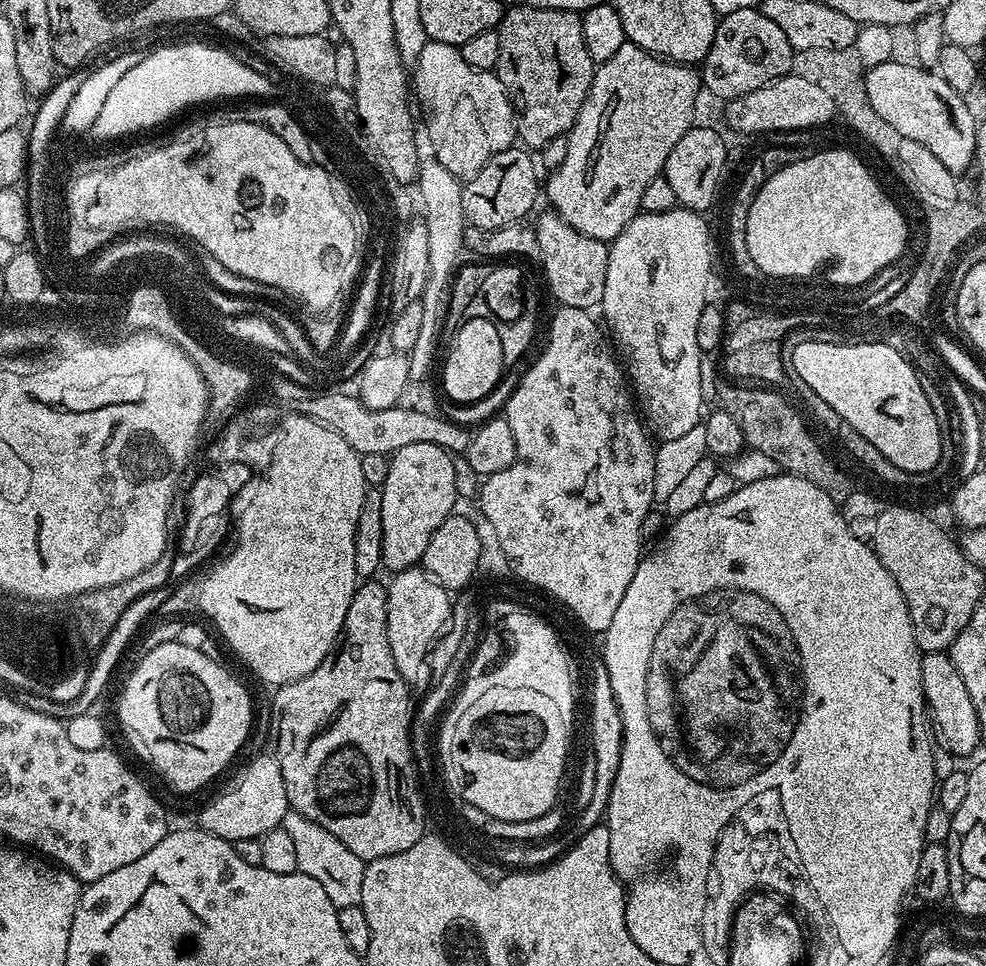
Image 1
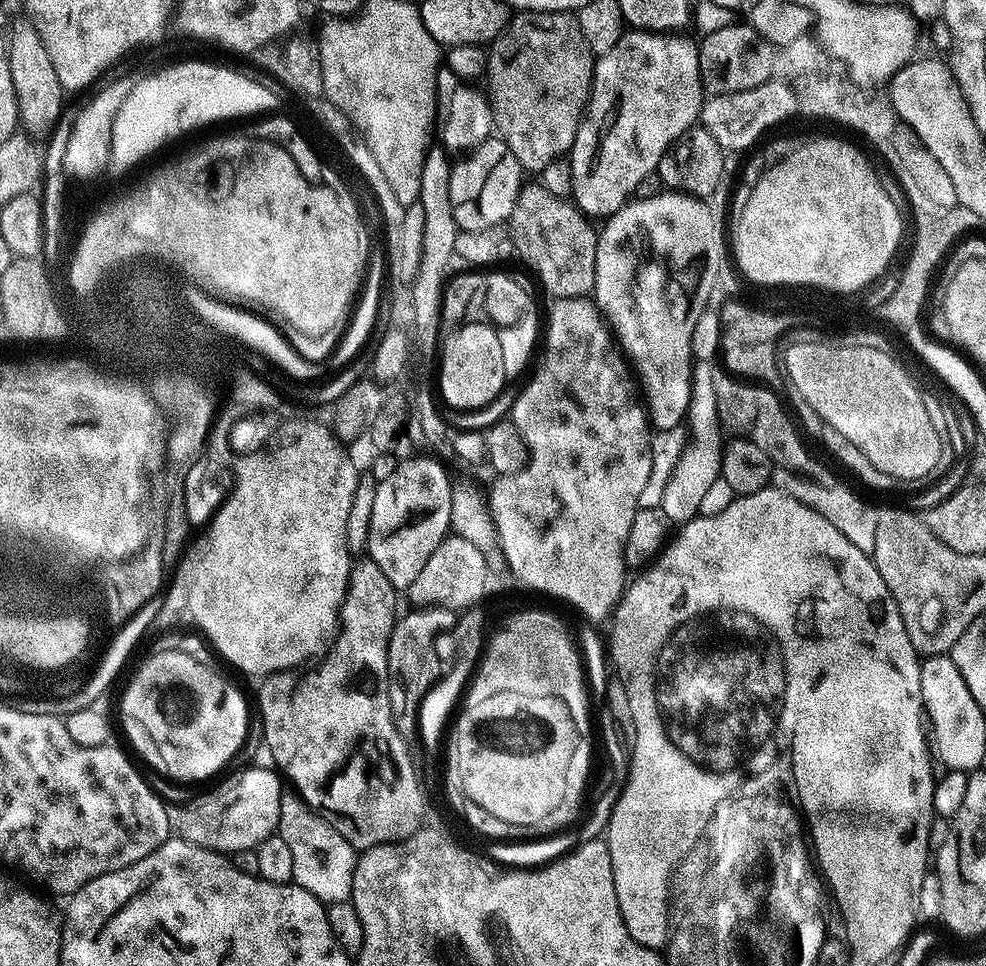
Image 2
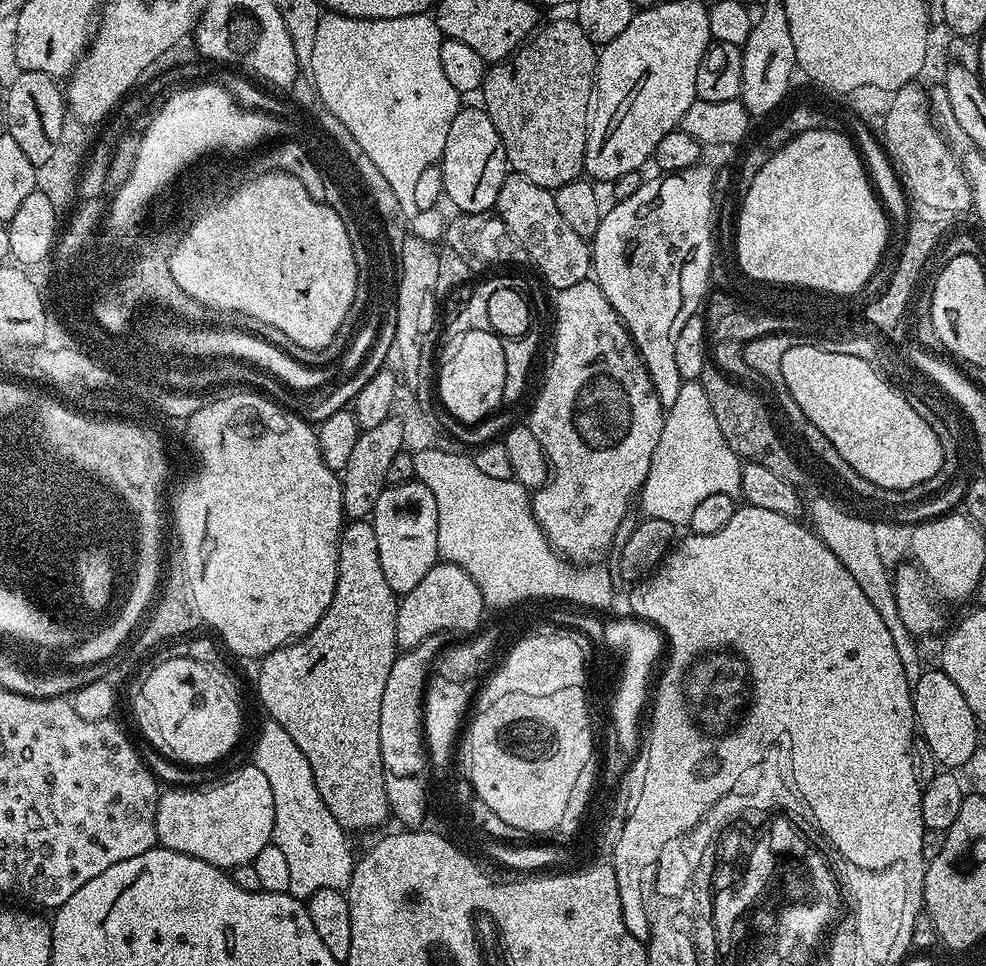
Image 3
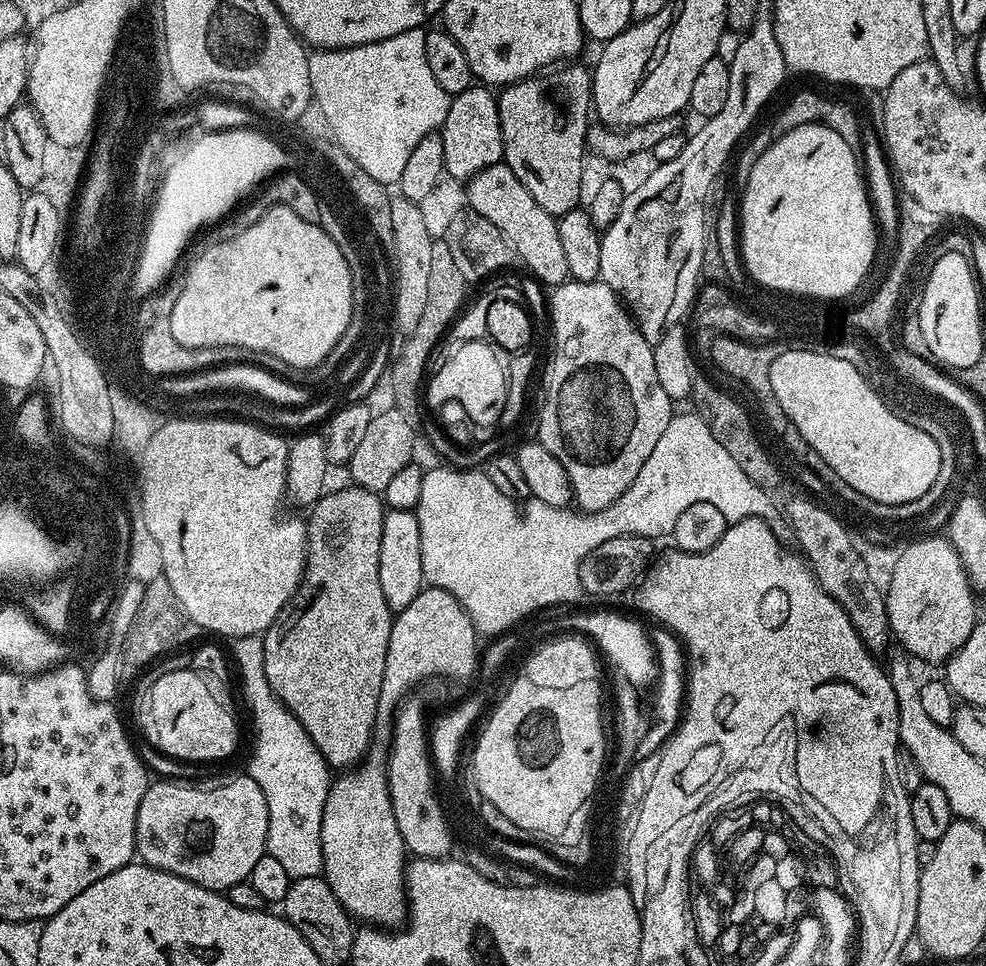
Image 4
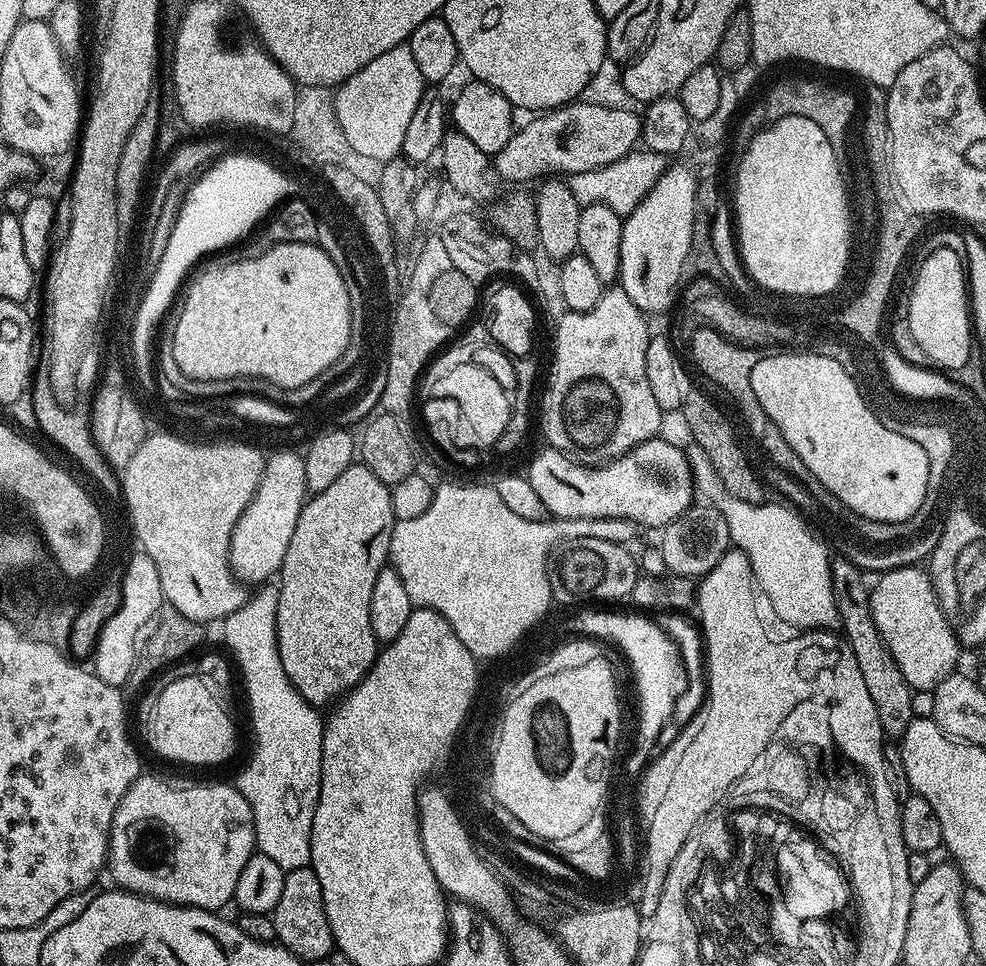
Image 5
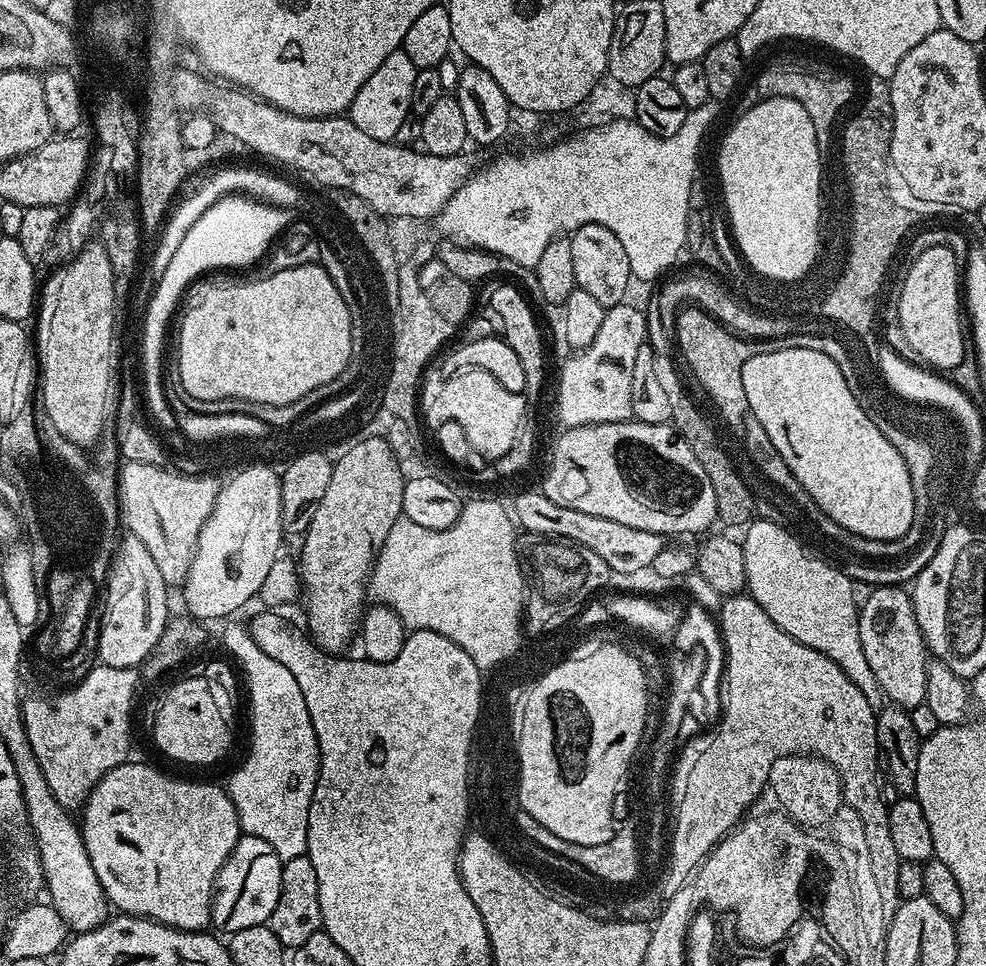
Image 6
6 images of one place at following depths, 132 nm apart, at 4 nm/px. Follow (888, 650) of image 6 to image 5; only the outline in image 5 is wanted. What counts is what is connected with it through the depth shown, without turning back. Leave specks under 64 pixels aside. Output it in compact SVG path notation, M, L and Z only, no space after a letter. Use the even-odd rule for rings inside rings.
M911 566L890 569L879 577L880 580L870 588L868 601L874 618L874 626L878 626L878 634L886 642L890 654L894 654L894 662L898 662L898 670L902 670L902 678L917 692L931 692L947 678L951 672L957 671L962 653L962 645L957 640L954 630L948 624L944 611L936 597L936 588L932 584L931 575L922 570L923 567Z

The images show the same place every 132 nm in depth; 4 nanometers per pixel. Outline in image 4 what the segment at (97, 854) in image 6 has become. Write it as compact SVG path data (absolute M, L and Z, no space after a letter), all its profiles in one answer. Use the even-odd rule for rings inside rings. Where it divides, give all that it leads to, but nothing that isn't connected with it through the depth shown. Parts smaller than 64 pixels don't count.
M247 774L236 776L233 780L228 780L225 784L220 784L217 788L187 788L184 784L156 784L149 783L146 794L142 794L142 802L138 806L138 818L136 819L136 856L143 863L151 868L166 870L170 874L178 874L178 878L186 878L203 888L209 888L221 894L227 893L230 886L251 877L254 866L258 863L258 858L266 854L268 846L268 811L266 810L266 797L262 795L262 789L258 787L258 782Z

